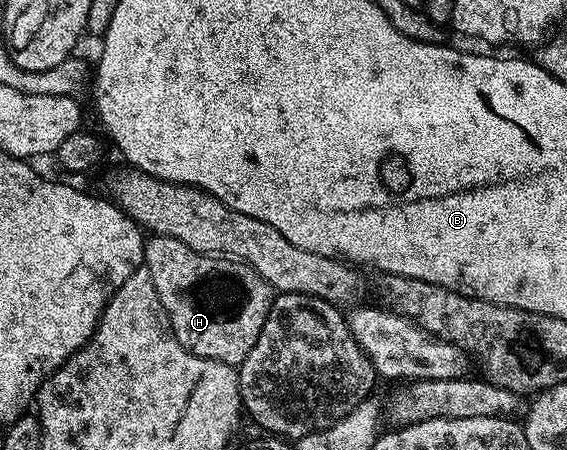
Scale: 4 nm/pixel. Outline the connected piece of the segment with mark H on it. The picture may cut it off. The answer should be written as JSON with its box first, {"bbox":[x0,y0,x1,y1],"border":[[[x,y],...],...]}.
{"bbox":[144,235,272,368],"border":[[[154,235],[145,240],[144,266],[148,269],[148,273],[152,273],[152,285],[156,285],[156,293],[160,297],[160,305],[164,305],[166,315],[170,318],[176,341],[180,341],[180,345],[184,345],[184,349],[188,349],[192,354],[199,355],[205,359],[227,363],[232,368],[237,368],[238,364],[244,361],[244,357],[248,357],[248,353],[252,353],[252,345],[256,345],[256,337],[260,337],[260,329],[264,329],[264,321],[268,317],[272,302],[272,288],[264,281],[264,277],[256,274],[253,267],[229,257],[219,257],[215,254],[205,255],[203,251],[197,251],[188,245],[184,245],[179,239],[164,237],[163,235]]]}

